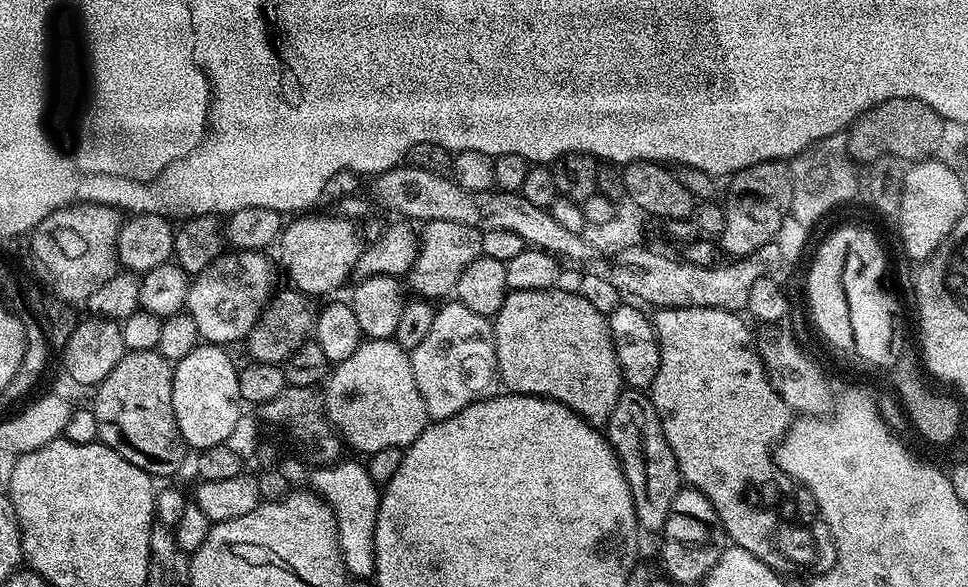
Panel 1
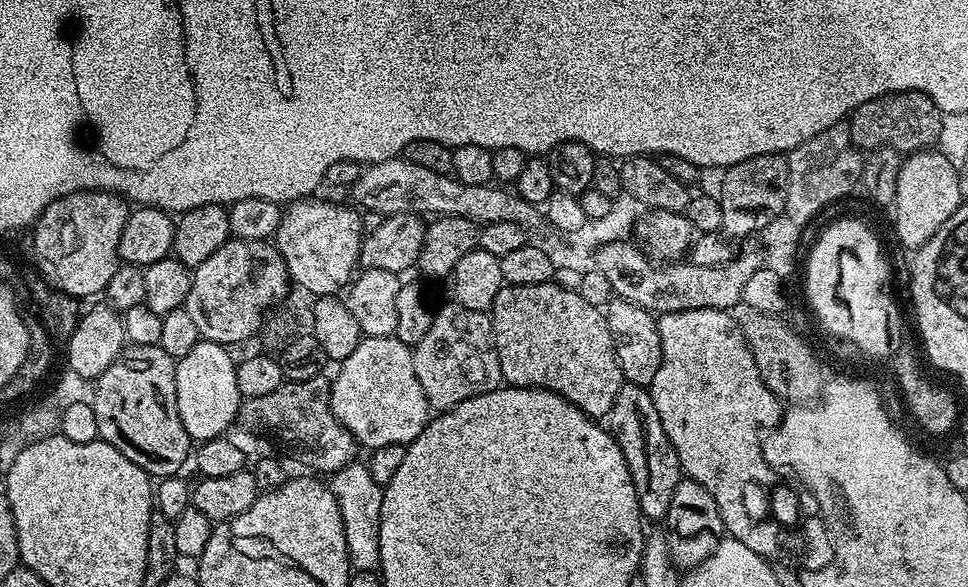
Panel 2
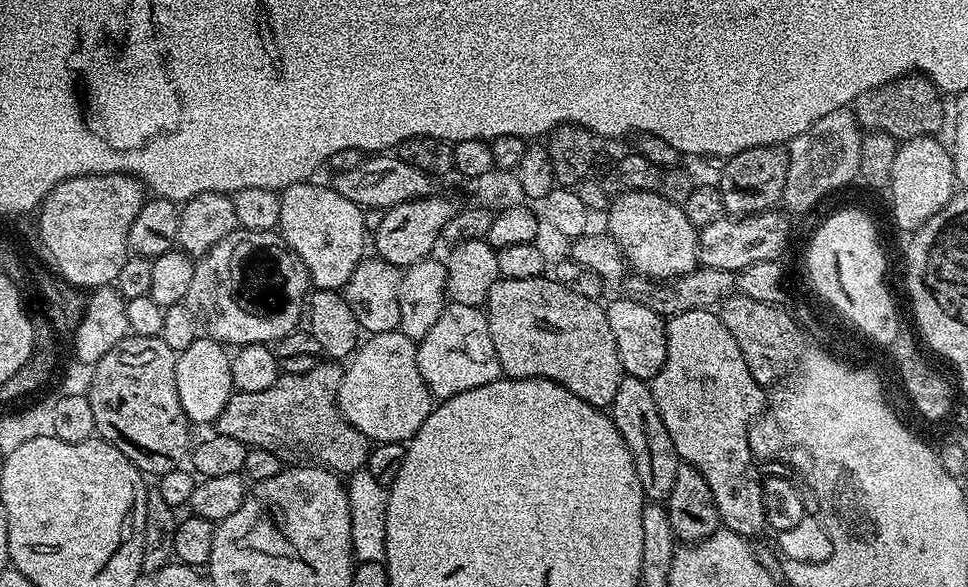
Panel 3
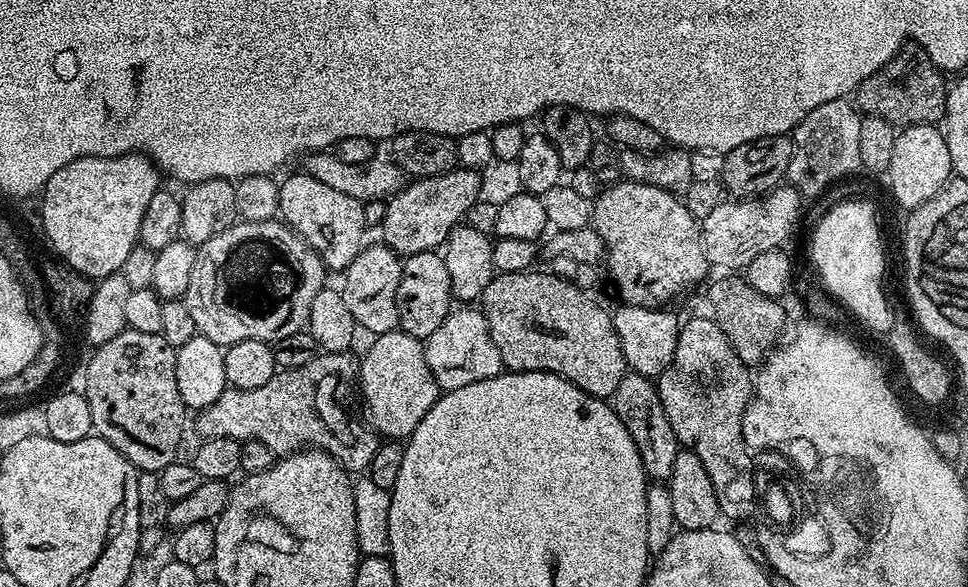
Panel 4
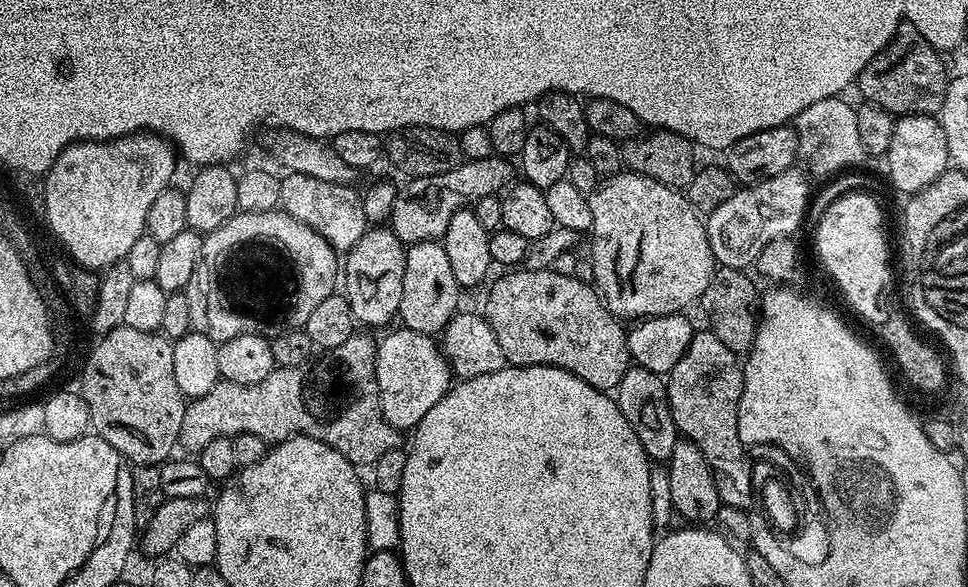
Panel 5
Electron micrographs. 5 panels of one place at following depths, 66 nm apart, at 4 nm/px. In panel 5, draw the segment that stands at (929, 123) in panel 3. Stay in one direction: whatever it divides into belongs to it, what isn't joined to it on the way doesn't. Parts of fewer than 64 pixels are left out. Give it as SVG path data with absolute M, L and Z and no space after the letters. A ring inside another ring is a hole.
M905 22L892 35L892 41L861 70L858 89L867 103L877 104L897 118L939 113L950 79L950 72L944 69L940 56L913 24Z

